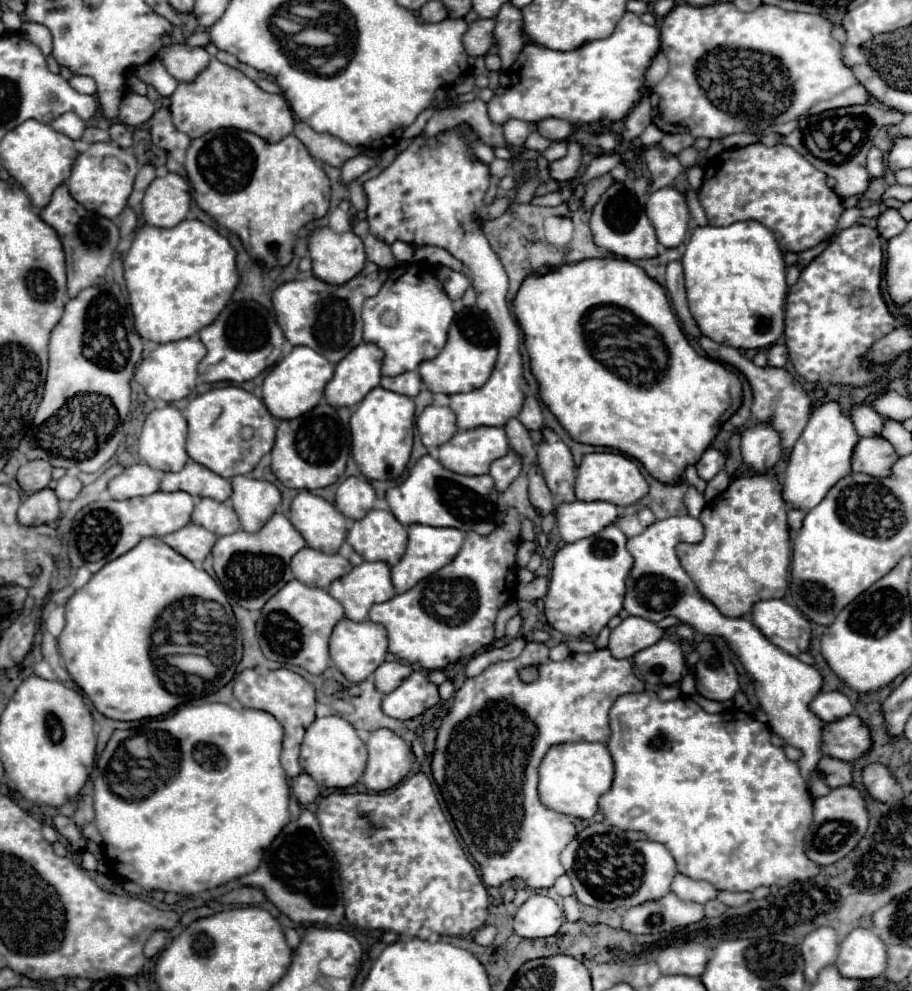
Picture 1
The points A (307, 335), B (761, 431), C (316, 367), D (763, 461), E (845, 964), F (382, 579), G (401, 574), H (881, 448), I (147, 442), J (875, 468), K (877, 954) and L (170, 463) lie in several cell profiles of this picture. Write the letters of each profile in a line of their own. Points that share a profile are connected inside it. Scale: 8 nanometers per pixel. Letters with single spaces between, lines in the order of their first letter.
A
B D
C
E K
F
G
H J
I L

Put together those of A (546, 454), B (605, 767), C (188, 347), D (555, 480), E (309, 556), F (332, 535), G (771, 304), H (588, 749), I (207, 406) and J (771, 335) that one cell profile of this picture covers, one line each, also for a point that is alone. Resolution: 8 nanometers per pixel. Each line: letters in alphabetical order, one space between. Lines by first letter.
A D
B H
C
E
F
G J
I

